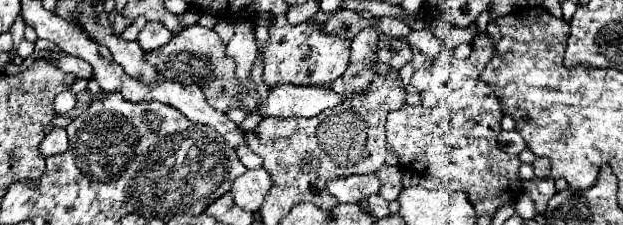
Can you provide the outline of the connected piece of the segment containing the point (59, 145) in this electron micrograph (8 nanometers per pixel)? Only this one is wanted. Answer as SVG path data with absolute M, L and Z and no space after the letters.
M55 127L49 135L45 135L45 139L39 145L39 151L41 151L43 157L67 151L67 133L65 133L65 127Z

